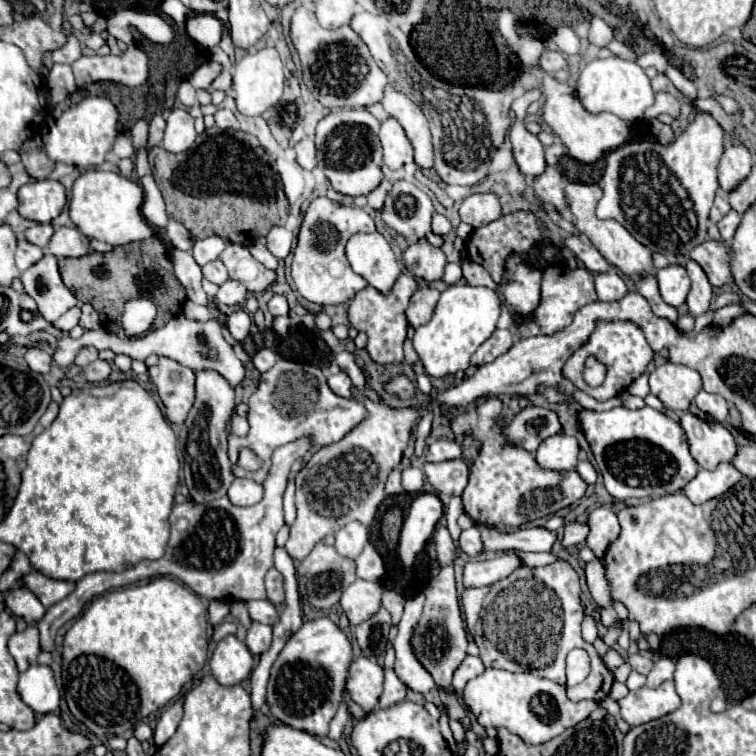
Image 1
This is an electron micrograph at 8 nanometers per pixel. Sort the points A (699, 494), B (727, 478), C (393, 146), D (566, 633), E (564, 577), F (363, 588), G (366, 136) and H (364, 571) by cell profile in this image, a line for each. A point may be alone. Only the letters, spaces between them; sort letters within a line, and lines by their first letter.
A B
C
D E
F
G
H

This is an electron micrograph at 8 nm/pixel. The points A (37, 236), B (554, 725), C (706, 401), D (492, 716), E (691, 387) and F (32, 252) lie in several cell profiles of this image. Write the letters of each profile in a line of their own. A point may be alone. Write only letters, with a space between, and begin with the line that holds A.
A
B D
C
E
F

